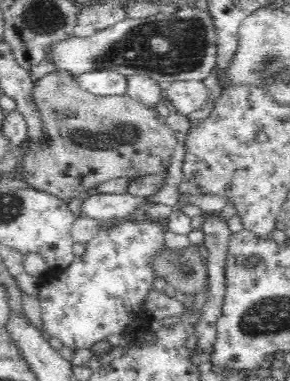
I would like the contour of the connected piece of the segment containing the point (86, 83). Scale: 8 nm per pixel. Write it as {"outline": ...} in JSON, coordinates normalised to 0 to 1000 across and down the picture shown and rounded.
{"outline":[[[310,186],[262,202],[272,223],[331,252],[424,249],[434,244],[428,197],[383,186]]]}

